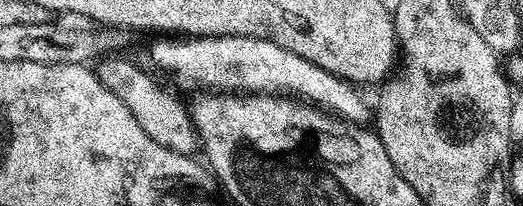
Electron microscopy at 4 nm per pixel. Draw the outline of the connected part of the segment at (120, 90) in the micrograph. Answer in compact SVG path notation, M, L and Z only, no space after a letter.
M105 57L95 64L94 70L98 81L110 89L134 113L134 121L142 125L142 130L158 141L158 145L166 145L166 149L174 149L183 155L192 155L198 147L196 126L192 124L192 115L186 103L176 95L171 95L152 75L147 75L136 63L120 57Z

